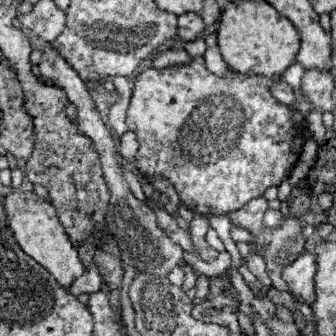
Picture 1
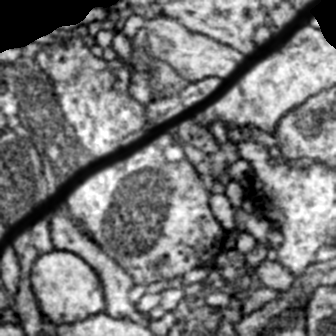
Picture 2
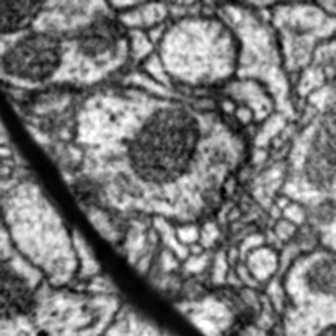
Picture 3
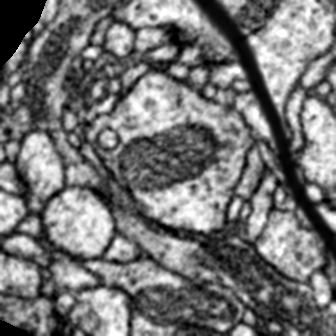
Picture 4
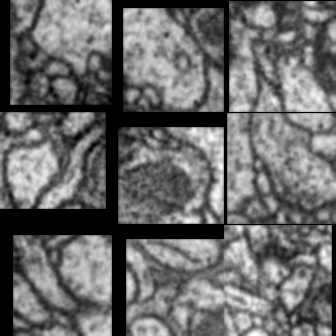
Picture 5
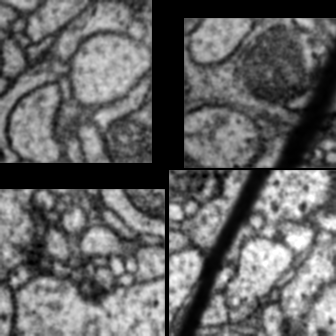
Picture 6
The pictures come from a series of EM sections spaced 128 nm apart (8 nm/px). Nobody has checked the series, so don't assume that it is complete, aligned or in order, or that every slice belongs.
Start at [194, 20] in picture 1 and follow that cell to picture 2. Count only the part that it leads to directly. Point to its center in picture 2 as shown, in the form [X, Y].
[41, 235]

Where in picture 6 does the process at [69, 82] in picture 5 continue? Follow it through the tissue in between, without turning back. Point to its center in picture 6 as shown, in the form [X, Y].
[73, 222]

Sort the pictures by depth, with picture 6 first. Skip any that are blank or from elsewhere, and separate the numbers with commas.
6, 5, 4, 2, 3, 1

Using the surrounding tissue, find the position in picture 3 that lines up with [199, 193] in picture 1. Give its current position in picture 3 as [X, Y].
[163, 203]

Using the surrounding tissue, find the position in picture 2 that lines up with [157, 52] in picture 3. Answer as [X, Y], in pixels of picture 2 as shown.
[46, 251]

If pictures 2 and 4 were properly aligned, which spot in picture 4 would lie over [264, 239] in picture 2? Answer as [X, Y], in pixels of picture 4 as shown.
[160, 34]

